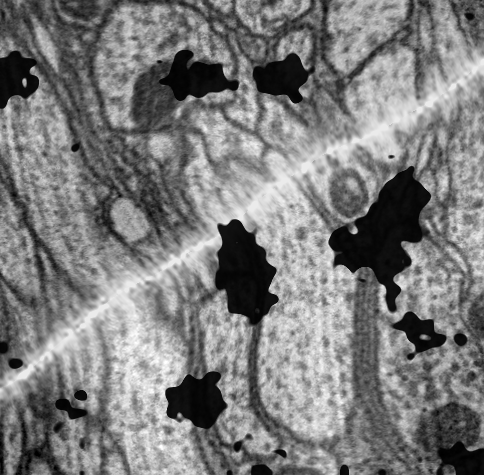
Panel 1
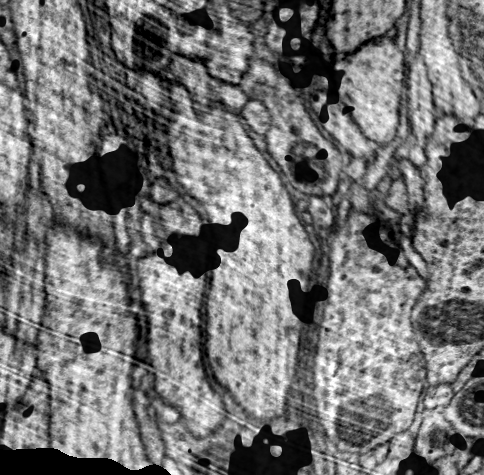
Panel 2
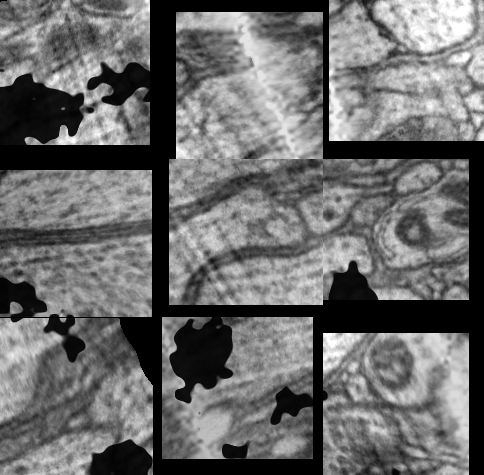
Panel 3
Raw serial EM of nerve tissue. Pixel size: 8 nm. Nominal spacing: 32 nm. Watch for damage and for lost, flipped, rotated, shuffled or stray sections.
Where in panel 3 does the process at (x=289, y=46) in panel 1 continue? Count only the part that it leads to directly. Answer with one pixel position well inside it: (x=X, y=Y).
(x=346, y=253)

